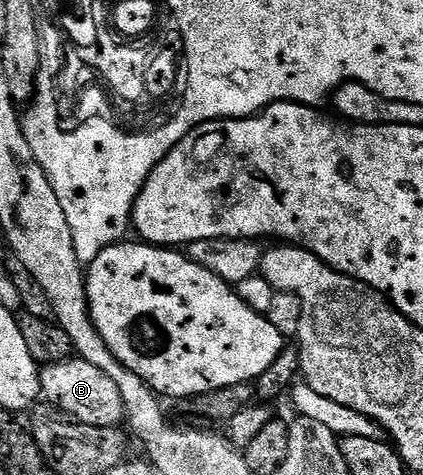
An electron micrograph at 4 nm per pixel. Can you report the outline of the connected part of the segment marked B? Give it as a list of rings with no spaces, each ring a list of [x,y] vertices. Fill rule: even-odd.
[[[75,357],[64,363],[46,365],[41,368],[40,374],[45,402],[57,407],[59,411],[81,423],[97,427],[116,427],[123,422],[124,406],[120,389],[116,387],[112,377],[104,374],[87,359]]]

